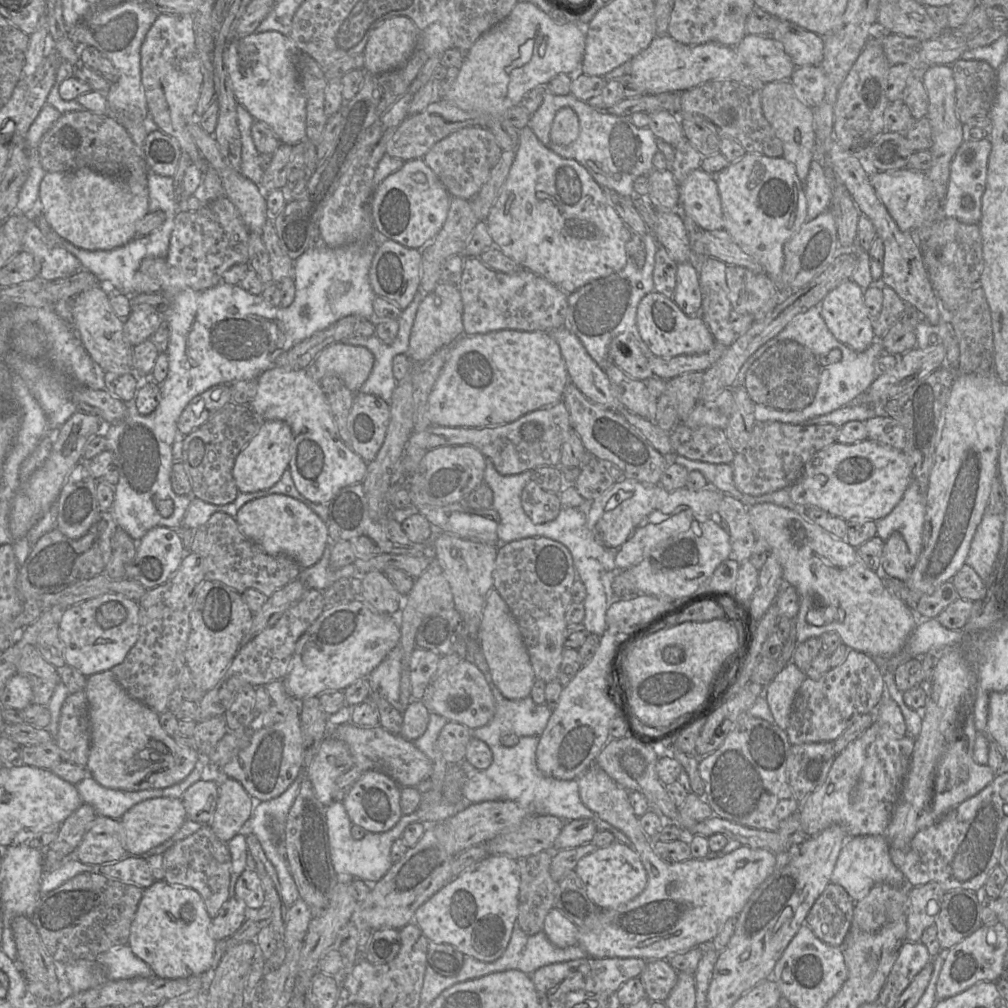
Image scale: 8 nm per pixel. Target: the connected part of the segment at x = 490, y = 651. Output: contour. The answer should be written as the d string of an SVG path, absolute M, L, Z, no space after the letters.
M493 588L487 595L480 627L479 647L486 659L493 683L510 700L520 700L530 695L535 675L516 619L500 594Z

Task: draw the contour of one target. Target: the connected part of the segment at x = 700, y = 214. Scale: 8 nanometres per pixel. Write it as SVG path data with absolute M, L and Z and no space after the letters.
M702 169L693 170L679 185L679 211L701 229L723 229L721 199L716 181Z

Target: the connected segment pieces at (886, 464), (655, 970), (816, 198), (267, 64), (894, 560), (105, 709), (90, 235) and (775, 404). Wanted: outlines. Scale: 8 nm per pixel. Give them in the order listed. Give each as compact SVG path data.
M866 439L855 444L834 443L818 451L806 463L800 479L788 489L791 500L796 504L818 507L846 521L877 521L887 516L895 508L911 481L911 466L903 451Z
M651 960L647 961L638 978L651 1002L665 1002L678 981L678 972L667 960Z
M813 159L804 182L807 201L807 221L815 219L828 210L831 203L831 187L825 176L824 168Z
M278 31L236 37L225 51L225 63L238 103L255 120L267 124L282 144L291 146L307 138L306 97L298 73L298 53L291 38Z
M894 532L885 540L881 568L889 577L899 581L907 582L910 578L913 566L907 544L900 533Z
M112 670L87 677L85 692L91 723L91 748L86 767L100 785L125 791L164 789L183 781L192 772L202 755L197 749L177 744L161 727L159 714L132 698L117 682Z
M81 168L70 172L46 173L39 191L38 209L46 219L50 227L62 238L68 240L75 246L86 250L111 250L125 245L136 237L136 224L149 212L149 190L148 184L142 185L131 175L106 175L96 172L90 168Z
M786 340L770 347L750 366L745 376L745 388L755 404L782 411L802 410L814 401L820 371L818 359L810 350Z

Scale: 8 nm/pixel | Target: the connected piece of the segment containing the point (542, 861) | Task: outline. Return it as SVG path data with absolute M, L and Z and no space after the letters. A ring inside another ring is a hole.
M552 851L517 859L520 873L517 925L527 935L543 930L544 919L554 908L557 882L550 875Z

